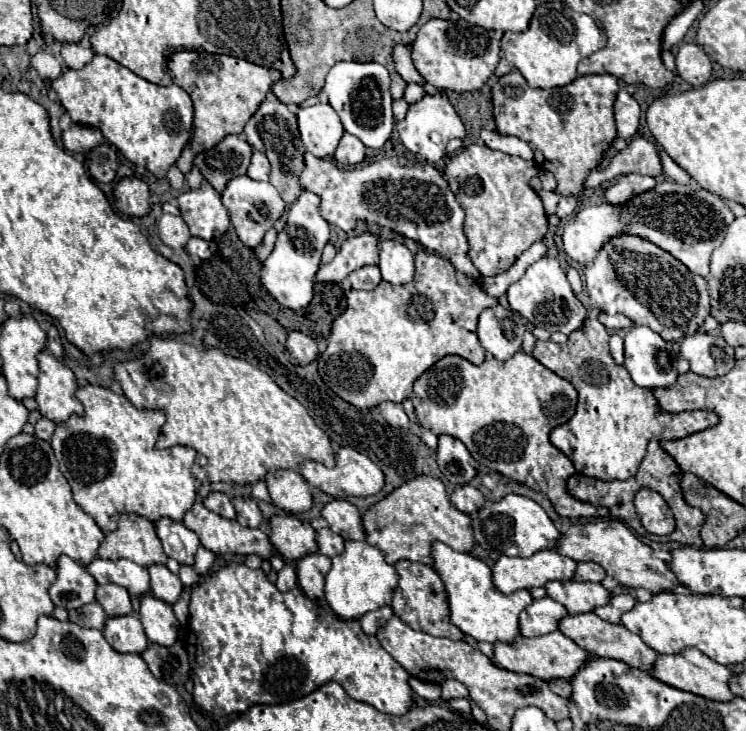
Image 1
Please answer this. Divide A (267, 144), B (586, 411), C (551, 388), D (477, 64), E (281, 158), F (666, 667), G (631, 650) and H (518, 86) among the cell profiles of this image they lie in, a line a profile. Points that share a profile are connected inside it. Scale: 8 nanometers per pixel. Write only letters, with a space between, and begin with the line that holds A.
A E
B
C
D
F
G
H

